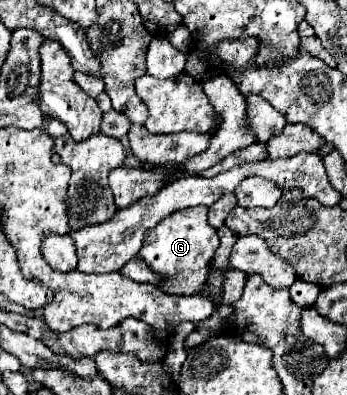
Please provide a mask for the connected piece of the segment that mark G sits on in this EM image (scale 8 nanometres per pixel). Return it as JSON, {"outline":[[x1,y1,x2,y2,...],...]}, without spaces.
{"outline":[[195,206,195,208,185,208,179,212,173,212,171,216,163,218,155,228,151,228,145,234,145,242,139,250,139,256,147,262,147,266,153,272,165,274,165,276,175,276,175,284,161,286,163,292,167,294,197,294,199,284,207,278,209,272,209,262,219,246,217,230,207,222,207,208,205,206]]}

